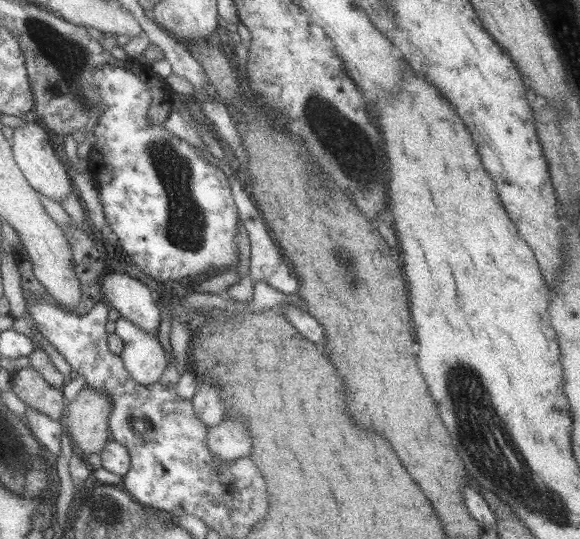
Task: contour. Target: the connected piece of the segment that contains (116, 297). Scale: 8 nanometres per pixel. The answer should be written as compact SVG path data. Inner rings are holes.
M124 269L118 273L105 273L101 288L104 300L117 309L122 316L133 324L156 337L160 323L160 310L155 301L155 292L149 283L128 275Z

